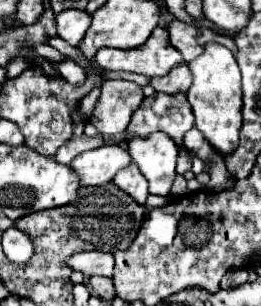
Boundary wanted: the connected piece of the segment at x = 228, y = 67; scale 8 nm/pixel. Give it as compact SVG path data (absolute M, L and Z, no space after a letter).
M208 44L204 54L188 64L194 82L188 90L188 102L194 112L194 126L204 134L210 146L220 154L232 154L238 148L238 136L242 128L242 90L240 70L232 52L222 44Z

